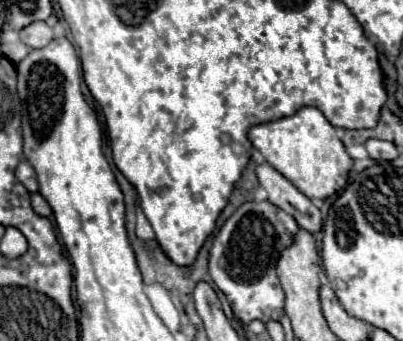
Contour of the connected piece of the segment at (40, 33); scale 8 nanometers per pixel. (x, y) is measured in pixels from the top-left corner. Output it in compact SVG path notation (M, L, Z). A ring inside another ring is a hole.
M36 21L20 31L20 39L32 49L40 49L48 45L54 39L54 35L52 35L52 29L44 21Z

